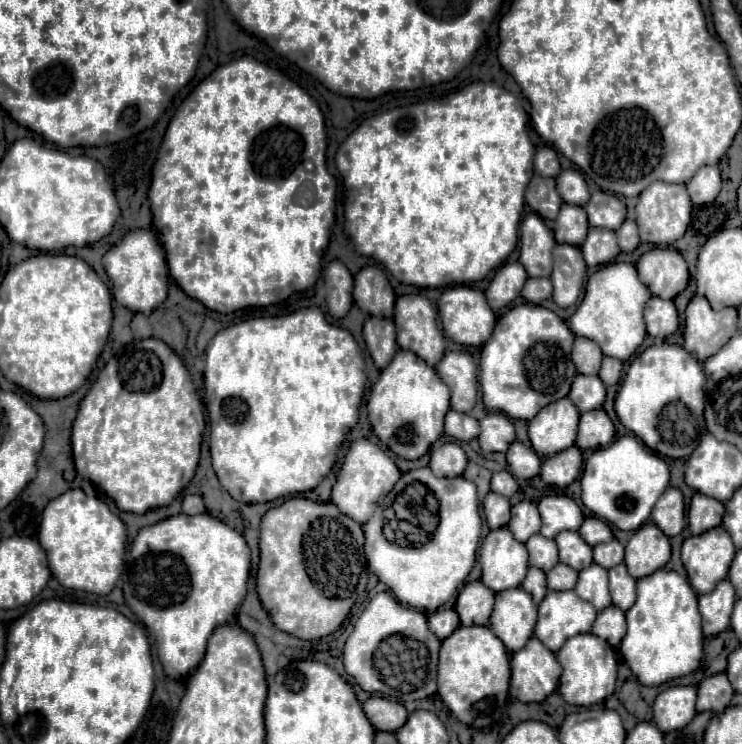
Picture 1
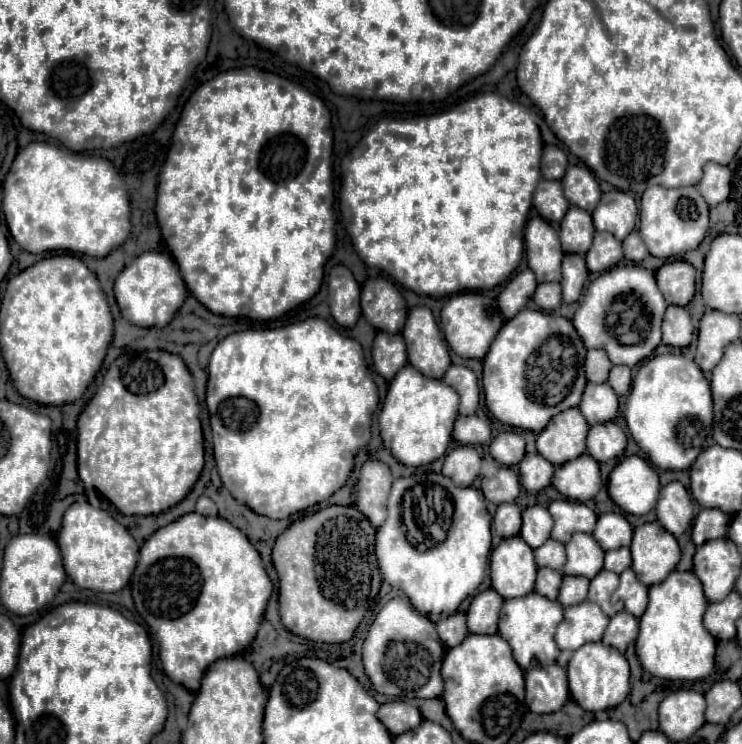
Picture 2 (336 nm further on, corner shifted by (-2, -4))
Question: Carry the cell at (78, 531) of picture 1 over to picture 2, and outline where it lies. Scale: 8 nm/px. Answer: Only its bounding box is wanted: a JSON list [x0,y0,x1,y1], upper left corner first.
[57,502,139,592]

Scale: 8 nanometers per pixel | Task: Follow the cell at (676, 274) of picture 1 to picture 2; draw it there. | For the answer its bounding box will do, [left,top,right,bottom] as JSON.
[657,260,695,306]

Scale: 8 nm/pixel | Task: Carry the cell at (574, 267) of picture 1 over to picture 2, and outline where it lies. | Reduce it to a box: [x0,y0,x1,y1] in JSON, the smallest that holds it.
[563,254,589,304]

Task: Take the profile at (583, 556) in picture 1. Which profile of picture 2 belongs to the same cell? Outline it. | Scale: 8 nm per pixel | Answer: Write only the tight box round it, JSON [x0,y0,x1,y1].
[563,534,605,578]

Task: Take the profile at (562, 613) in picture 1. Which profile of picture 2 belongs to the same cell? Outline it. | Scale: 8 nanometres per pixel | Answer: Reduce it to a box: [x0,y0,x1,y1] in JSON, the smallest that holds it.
[555,602,609,652]

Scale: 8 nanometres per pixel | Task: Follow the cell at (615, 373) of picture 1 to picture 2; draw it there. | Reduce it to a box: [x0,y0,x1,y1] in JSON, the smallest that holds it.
[609,366,631,394]

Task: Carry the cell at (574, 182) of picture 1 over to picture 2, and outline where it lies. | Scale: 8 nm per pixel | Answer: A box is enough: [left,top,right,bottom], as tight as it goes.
[563,164,601,212]

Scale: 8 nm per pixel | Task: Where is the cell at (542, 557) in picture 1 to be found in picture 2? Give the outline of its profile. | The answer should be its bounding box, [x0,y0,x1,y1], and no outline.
[535,540,565,570]

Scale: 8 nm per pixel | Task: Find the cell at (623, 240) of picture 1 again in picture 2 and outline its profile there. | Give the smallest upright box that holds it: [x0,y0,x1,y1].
[623,230,649,262]

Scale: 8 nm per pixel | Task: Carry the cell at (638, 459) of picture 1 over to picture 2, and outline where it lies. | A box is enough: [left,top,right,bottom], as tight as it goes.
[607,456,659,516]

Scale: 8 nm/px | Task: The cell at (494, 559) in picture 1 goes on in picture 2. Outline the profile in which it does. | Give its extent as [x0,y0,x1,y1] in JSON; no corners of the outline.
[491,536,537,598]

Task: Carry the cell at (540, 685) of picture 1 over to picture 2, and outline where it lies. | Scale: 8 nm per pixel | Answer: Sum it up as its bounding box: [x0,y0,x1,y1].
[525,664,569,712]

